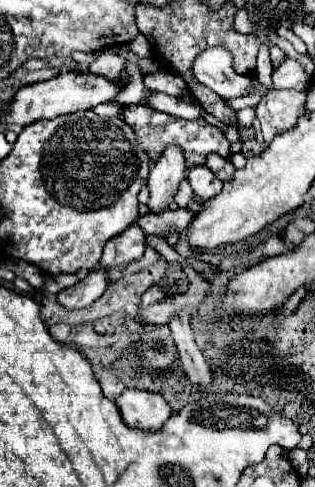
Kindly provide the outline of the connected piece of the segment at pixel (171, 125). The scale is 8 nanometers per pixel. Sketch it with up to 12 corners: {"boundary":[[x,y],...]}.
{"boundary":[[126,106],[136,130],[152,160],[164,146],[184,150],[188,168],[212,152],[230,158],[216,126],[184,120],[150,106]]}

